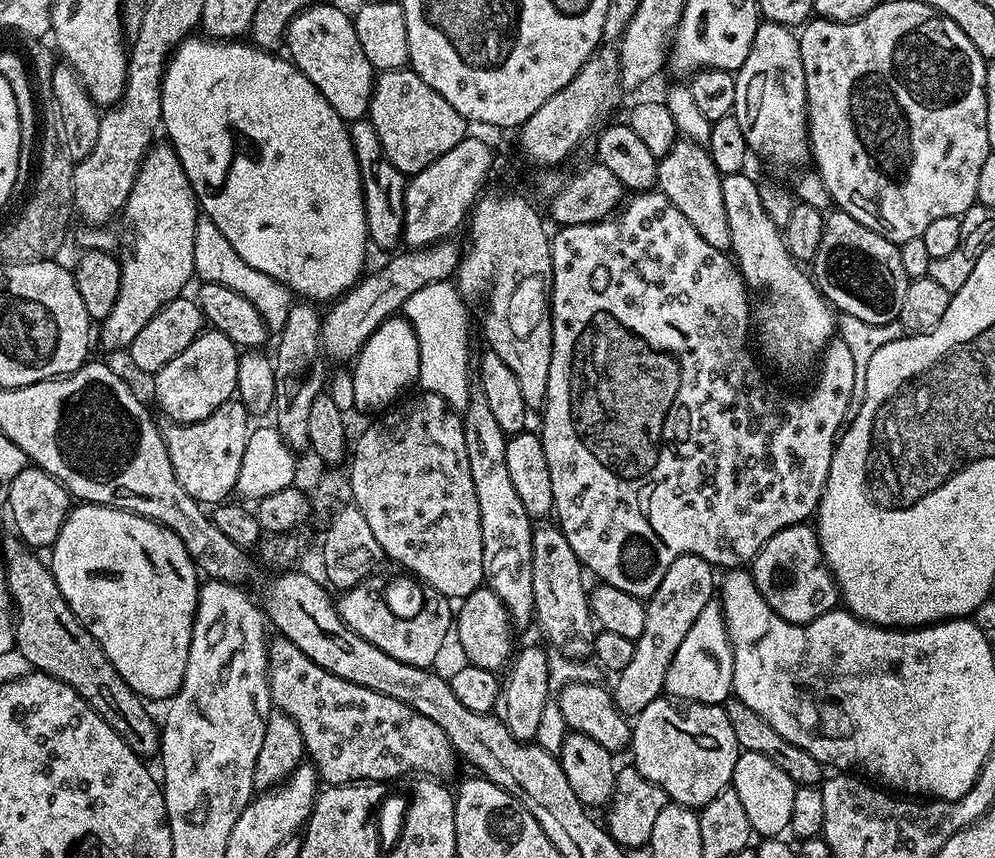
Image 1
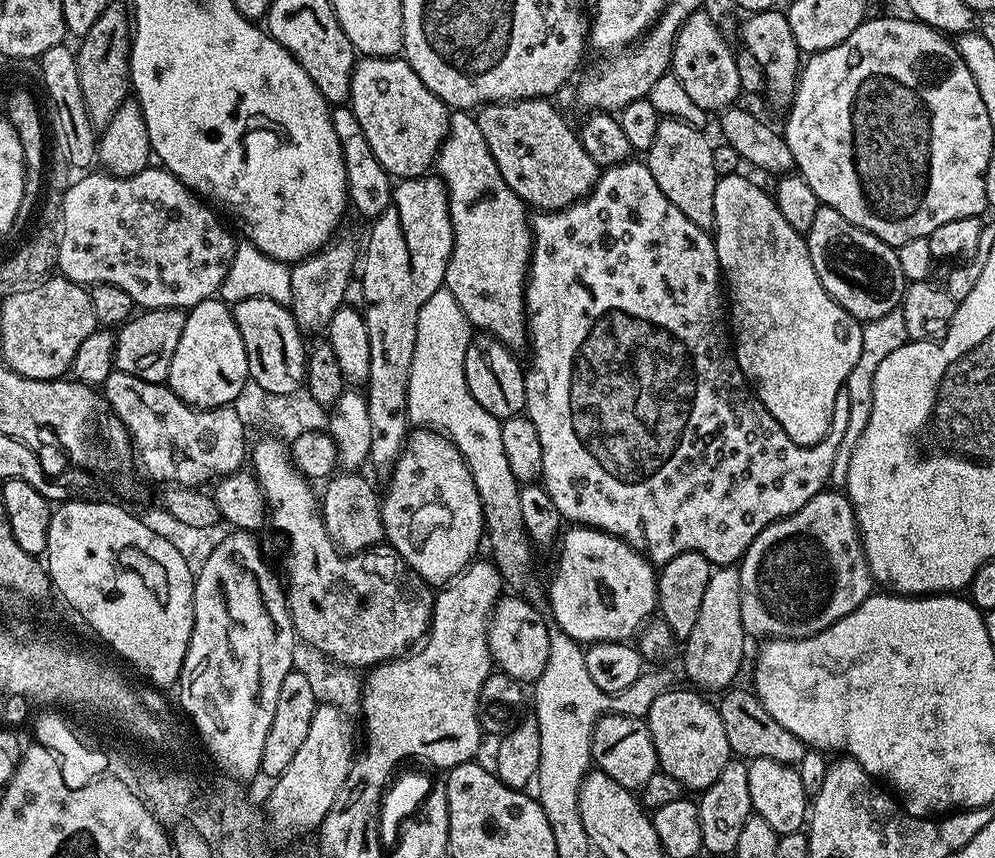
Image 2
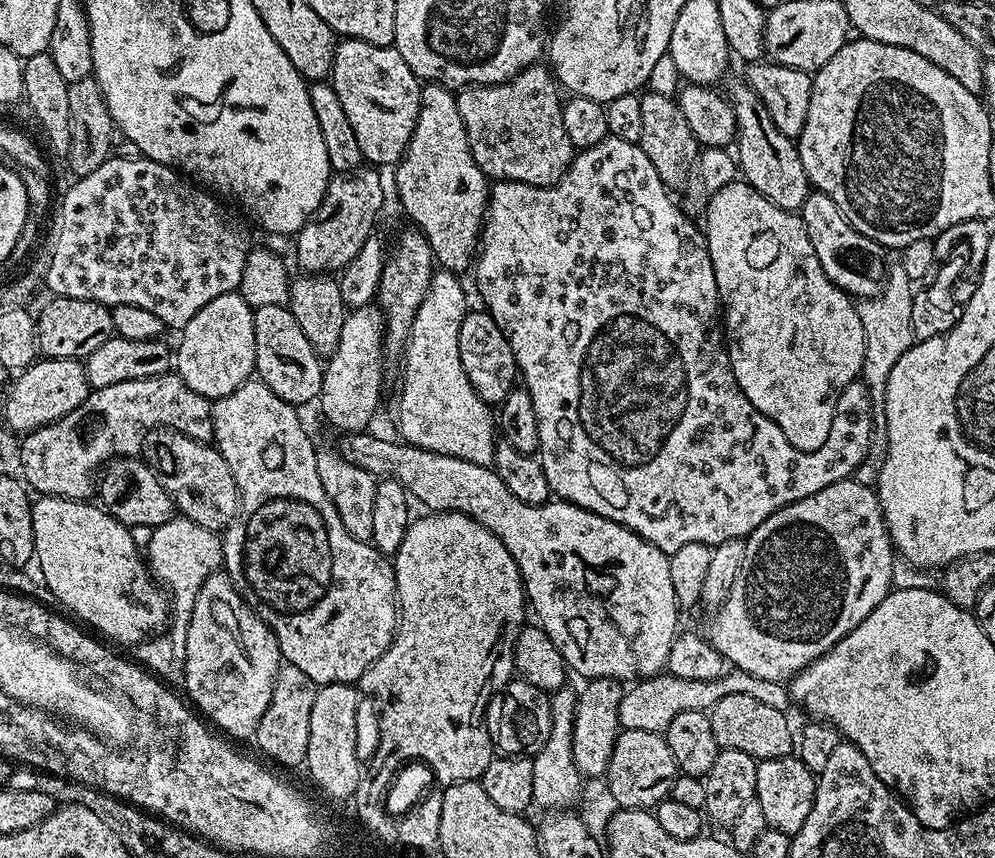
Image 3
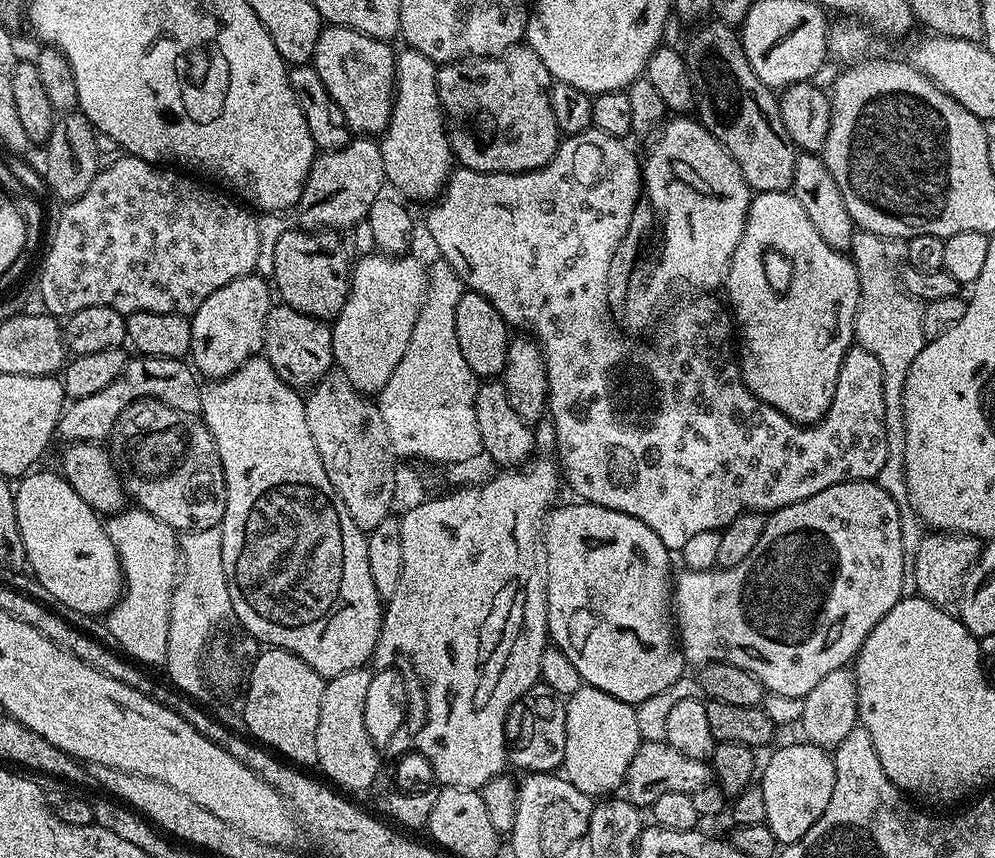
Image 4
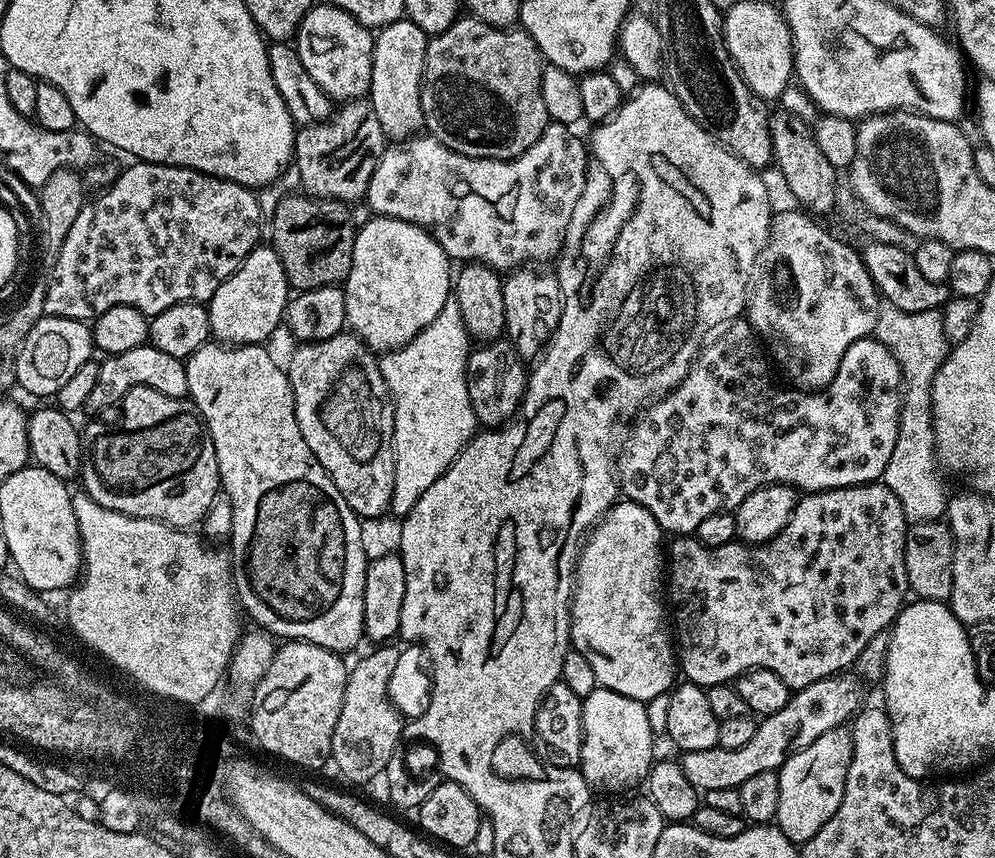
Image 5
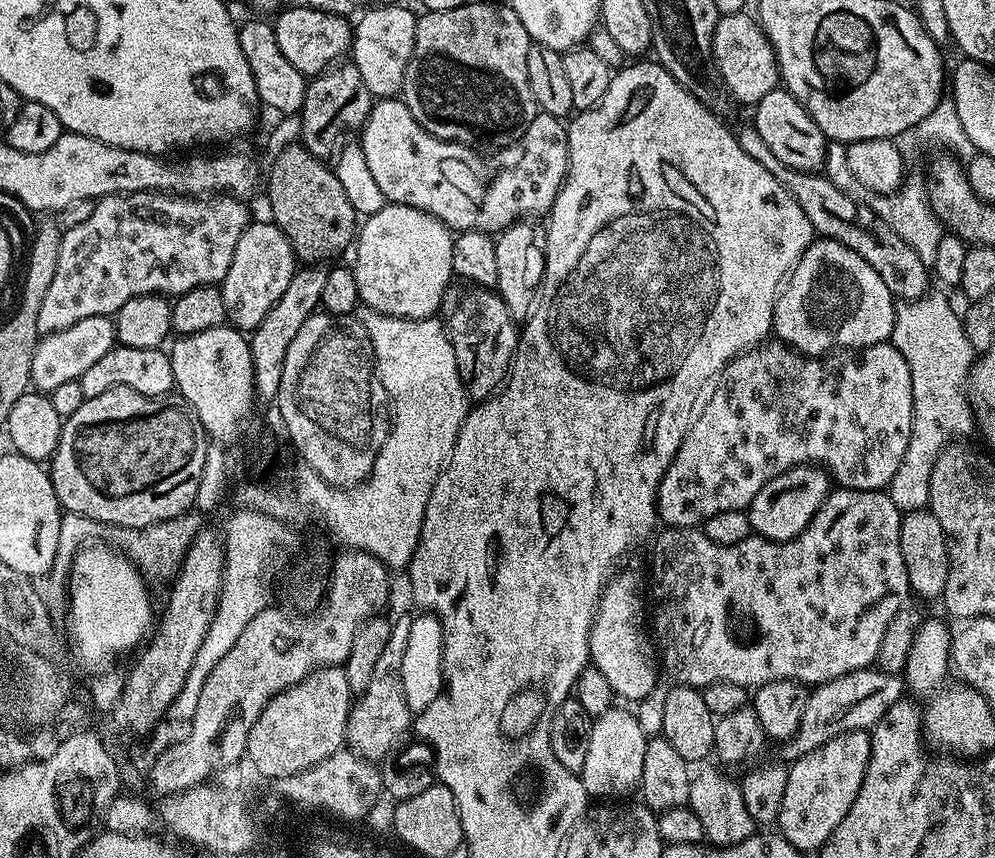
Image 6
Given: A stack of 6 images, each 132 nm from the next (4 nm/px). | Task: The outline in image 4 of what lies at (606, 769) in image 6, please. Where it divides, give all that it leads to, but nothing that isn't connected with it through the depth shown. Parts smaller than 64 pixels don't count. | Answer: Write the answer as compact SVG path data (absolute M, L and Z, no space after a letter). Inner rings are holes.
M585 684L581 685L581 688L567 699L565 708L567 710L567 732L566 750L564 751L564 763L562 765L565 779L577 786L582 793L593 798L615 793L612 791L618 787L620 789L623 787L627 779L630 762L642 743L642 722L637 709L633 705L606 694L605 691Z

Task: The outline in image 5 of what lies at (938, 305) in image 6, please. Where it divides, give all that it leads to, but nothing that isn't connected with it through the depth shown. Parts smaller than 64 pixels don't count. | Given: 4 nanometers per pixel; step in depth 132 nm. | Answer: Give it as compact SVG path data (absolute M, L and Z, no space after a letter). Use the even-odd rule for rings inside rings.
M885 303L878 314L878 322L874 333L875 339L882 342L894 354L894 358L900 367L902 381L902 395L900 397L900 421L898 422L898 442L894 442L894 450L890 454L890 462L886 462L886 470L882 477L882 483L898 498L898 506L902 506L905 521L909 525L922 522L943 521L945 519L949 493L944 493L942 469L936 459L936 435L932 425L932 383L934 374L942 366L944 359L948 357L950 345L946 336L946 330L942 326L942 315L939 311L930 309L920 313L908 313L897 306Z

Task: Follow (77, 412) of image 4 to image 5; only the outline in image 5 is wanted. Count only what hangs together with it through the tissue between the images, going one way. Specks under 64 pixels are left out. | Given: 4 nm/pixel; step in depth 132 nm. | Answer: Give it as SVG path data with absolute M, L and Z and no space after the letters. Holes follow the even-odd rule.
M147 342L140 344L134 350L126 350L117 356L101 359L99 365L98 382L94 382L94 390L90 390L90 398L86 398L84 403L87 411L100 412L111 404L119 405L126 393L139 384L150 386L175 400L182 400L188 396L185 361L174 358L174 354L165 354Z

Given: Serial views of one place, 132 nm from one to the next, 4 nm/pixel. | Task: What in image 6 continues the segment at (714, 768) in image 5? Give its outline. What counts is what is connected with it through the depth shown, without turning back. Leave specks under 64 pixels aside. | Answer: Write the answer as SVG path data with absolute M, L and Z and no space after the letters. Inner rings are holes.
M875 666L859 668L850 674L828 680L825 684L815 685L808 693L806 710L798 730L791 738L783 741L783 759L788 762L797 760L843 732L871 730L880 721L882 714L886 714L894 702L902 699L905 692L906 684L900 676L886 674Z

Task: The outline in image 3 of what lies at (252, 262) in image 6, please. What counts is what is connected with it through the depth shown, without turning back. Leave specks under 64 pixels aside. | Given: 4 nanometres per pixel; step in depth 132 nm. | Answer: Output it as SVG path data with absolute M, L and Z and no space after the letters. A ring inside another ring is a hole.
M227 292L214 302L206 302L194 318L179 333L180 349L174 352L174 372L210 401L220 400L226 394L234 394L238 386L245 384L253 375L256 366L254 346L253 309L239 294Z

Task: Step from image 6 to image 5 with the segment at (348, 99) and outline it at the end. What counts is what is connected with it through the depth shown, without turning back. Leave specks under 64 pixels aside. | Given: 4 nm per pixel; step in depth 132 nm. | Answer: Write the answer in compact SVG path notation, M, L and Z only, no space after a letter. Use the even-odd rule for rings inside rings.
M364 98L341 103L327 120L318 124L305 124L297 131L294 163L301 175L300 188L307 195L317 196L320 200L363 201L368 195L370 178L376 169L376 162L385 147L386 137L371 103Z

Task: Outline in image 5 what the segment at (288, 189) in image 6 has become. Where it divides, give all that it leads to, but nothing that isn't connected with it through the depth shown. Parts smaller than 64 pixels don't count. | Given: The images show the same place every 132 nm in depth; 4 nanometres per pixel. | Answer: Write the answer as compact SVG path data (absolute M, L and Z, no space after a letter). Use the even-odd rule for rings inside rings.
M307 194L286 195L278 202L270 229L270 246L282 262L289 289L309 292L347 280L356 228L353 227L352 214L345 201L320 200Z

